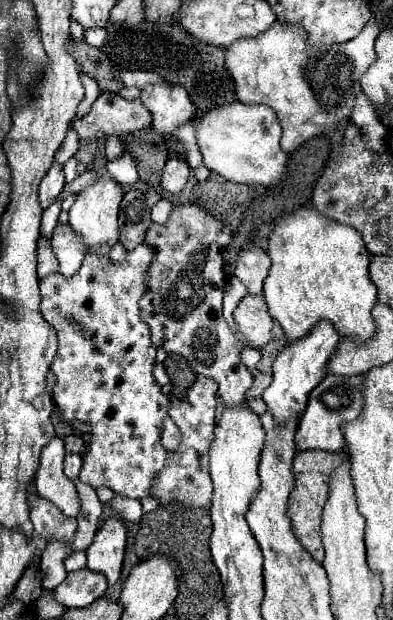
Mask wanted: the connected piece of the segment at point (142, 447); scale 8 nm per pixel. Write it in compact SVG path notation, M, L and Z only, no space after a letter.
M138 244L134 250L126 252L124 262L112 262L108 256L100 256L98 252L86 252L84 262L74 276L66 278L62 274L52 274L40 280L40 312L58 334L58 352L50 366L56 374L54 402L64 420L90 424L92 440L88 454L84 454L80 480L92 488L106 486L126 498L148 496L152 480L166 464L166 450L160 444L160 426L168 416L170 402L152 376L156 350L152 346L148 326L140 320L138 310L152 254L154 250L146 244Z

